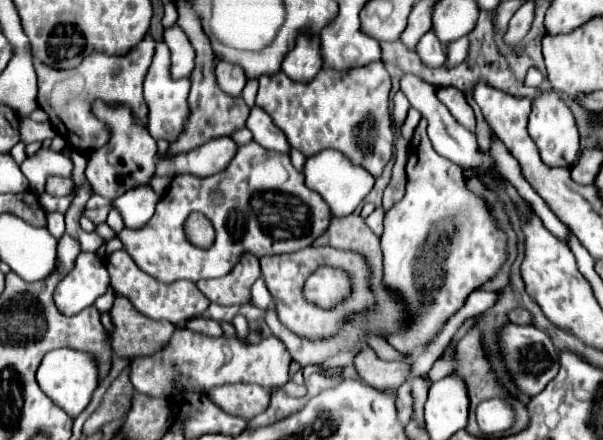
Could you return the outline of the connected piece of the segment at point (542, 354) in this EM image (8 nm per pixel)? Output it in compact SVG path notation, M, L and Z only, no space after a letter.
M507 323L501 333L501 345L503 345L505 363L515 379L515 383L519 385L519 389L523 389L529 395L541 393L559 371L559 353L555 351L549 335L537 327L531 327L531 325L523 327L523 325Z

